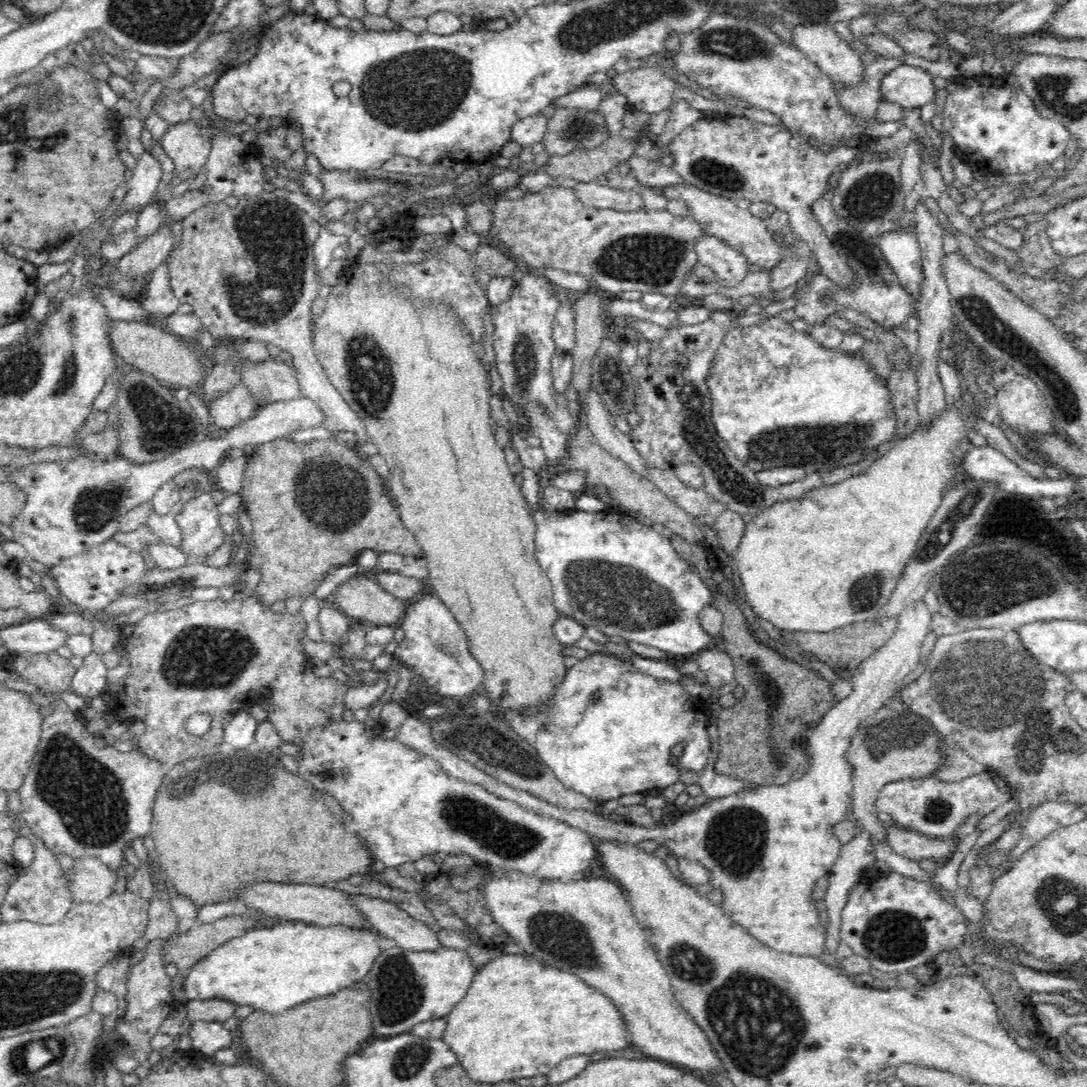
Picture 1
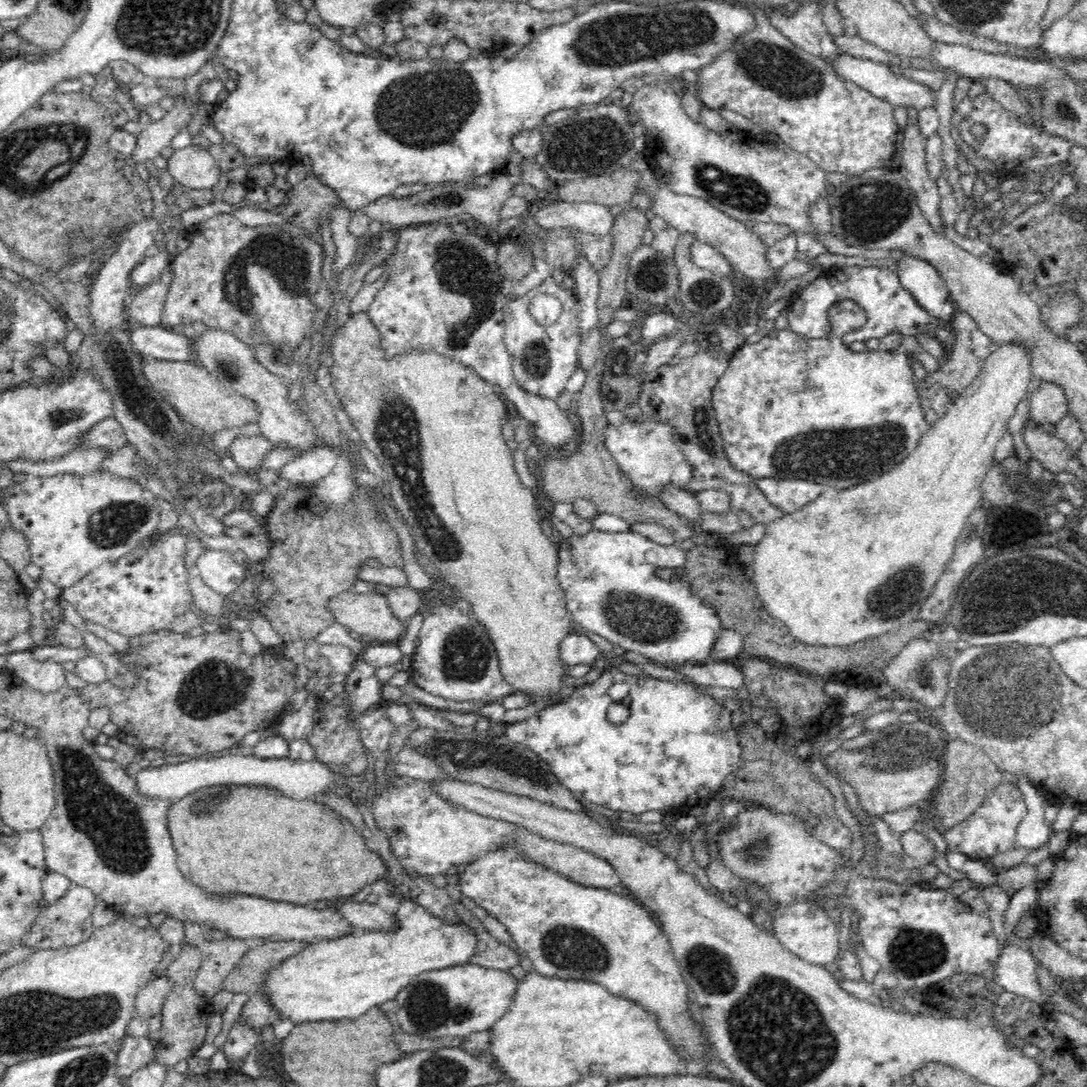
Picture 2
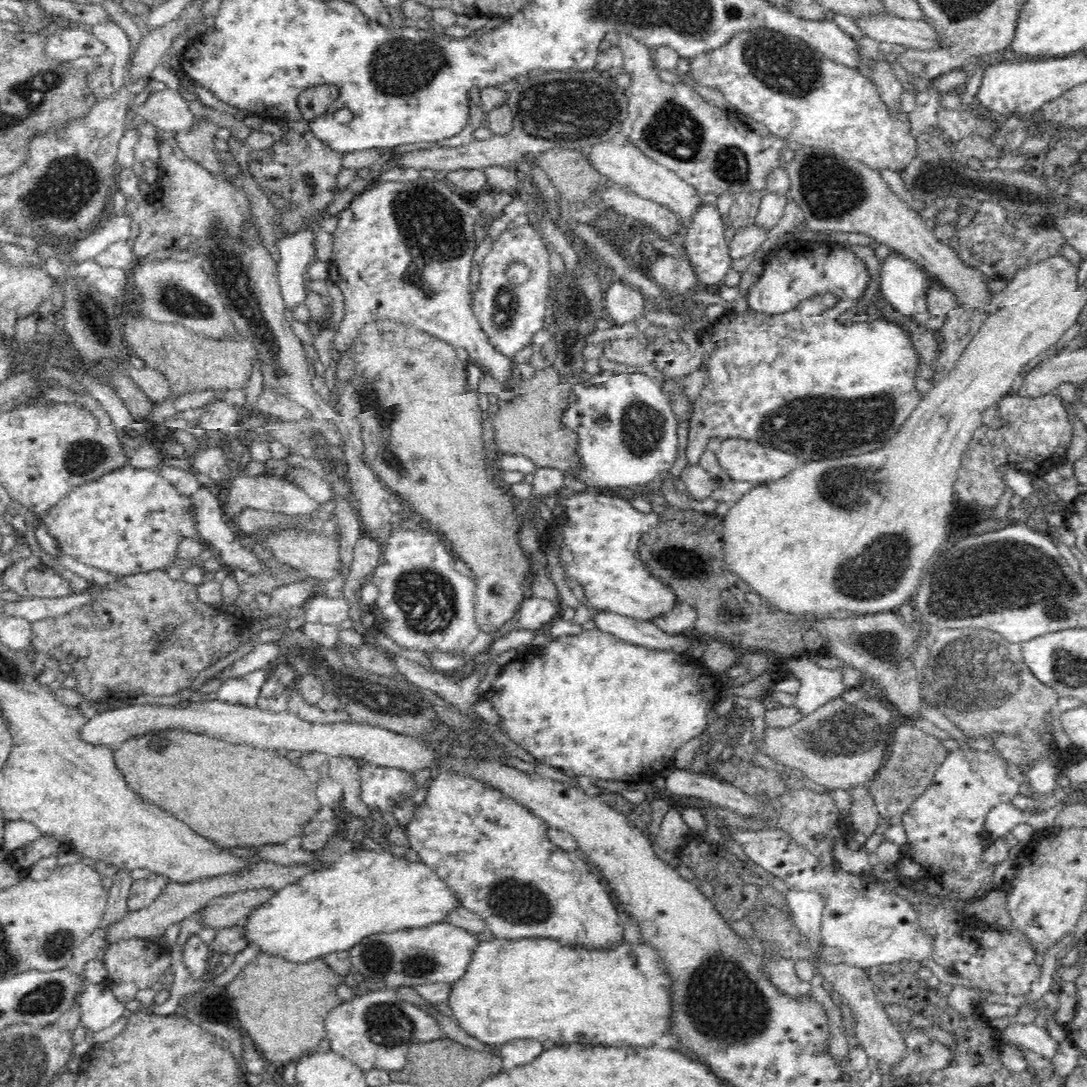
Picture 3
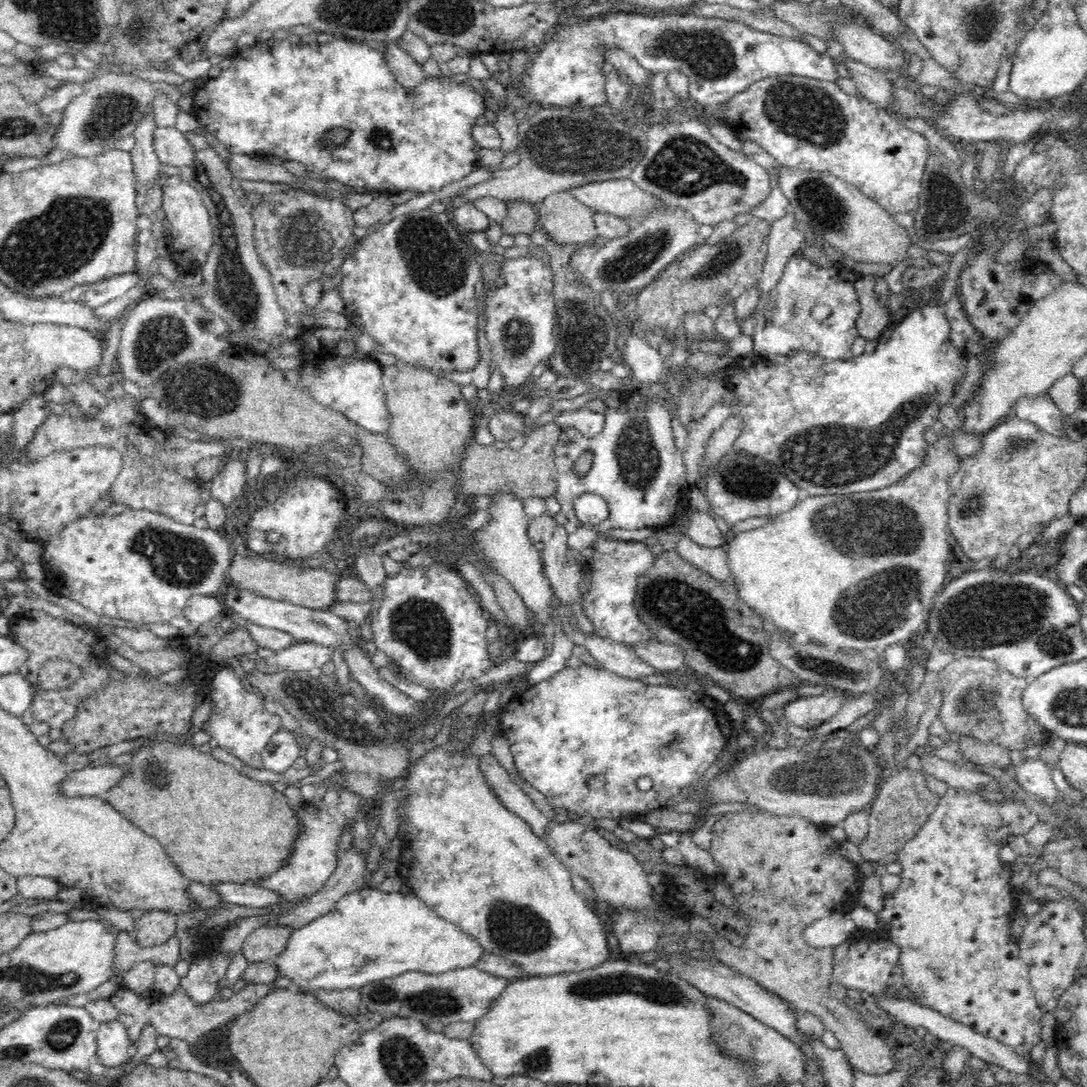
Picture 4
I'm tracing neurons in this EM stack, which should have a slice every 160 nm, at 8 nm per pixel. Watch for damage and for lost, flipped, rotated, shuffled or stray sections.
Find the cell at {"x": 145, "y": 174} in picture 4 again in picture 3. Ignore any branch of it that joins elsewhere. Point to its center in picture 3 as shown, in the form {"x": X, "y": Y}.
{"x": 152, "y": 49}

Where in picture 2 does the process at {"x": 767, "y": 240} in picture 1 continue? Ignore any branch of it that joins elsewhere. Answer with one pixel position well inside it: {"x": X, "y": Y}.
{"x": 746, "y": 250}

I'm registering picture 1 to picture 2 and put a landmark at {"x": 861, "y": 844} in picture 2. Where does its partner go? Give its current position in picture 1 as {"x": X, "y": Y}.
{"x": 837, "y": 830}

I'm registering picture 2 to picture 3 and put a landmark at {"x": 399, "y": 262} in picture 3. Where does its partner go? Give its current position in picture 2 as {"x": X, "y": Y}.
{"x": 427, "y": 305}

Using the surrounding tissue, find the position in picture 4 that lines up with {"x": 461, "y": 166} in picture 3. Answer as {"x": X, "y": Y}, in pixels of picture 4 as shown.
{"x": 474, "y": 205}

